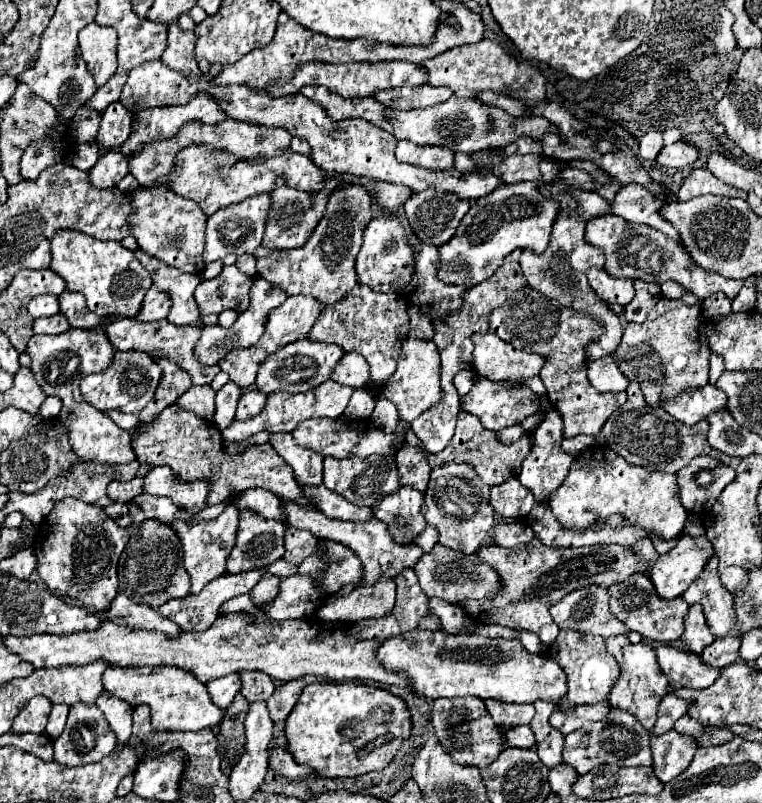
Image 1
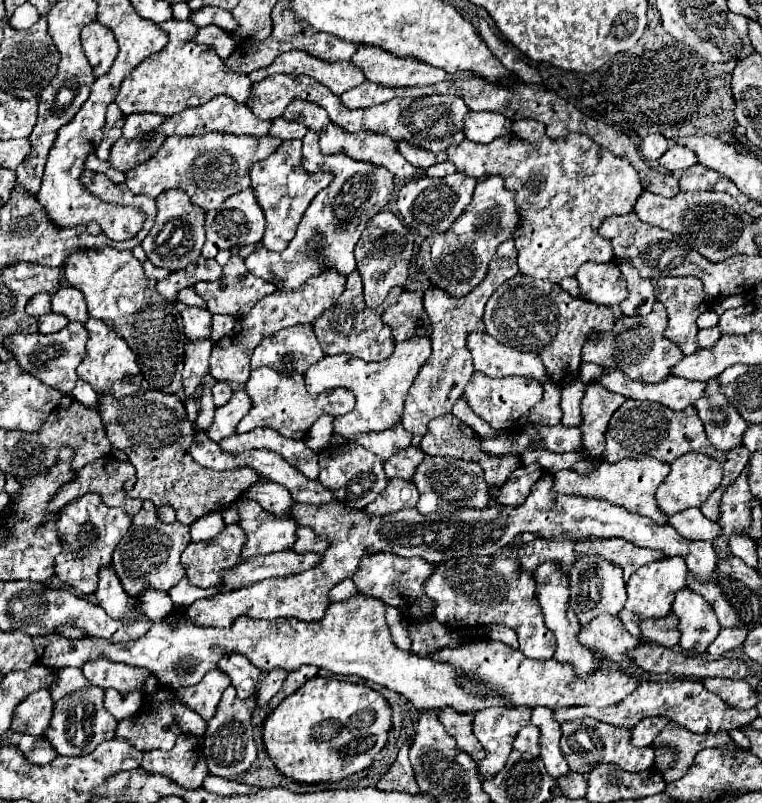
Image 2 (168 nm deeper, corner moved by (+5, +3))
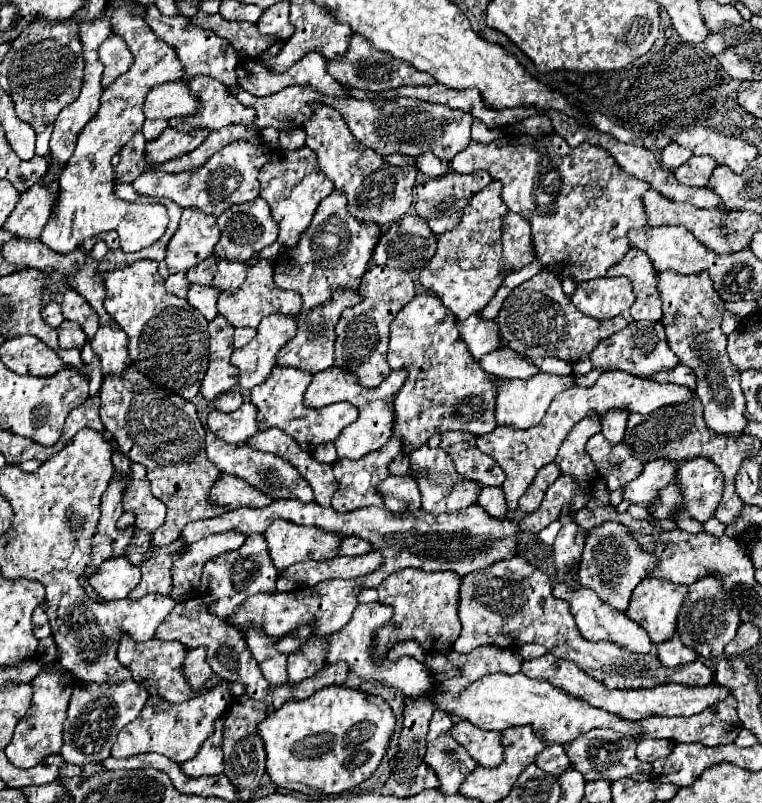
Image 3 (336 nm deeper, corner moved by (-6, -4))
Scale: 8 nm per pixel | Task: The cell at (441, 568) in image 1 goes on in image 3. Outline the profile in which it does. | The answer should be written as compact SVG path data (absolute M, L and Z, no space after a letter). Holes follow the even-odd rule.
M512 557L498 561L486 569L468 573L460 585L460 621L462 633L454 643L454 649L472 651L480 645L514 647L524 643L540 643L548 653L574 661L586 675L596 679L608 689L634 689L634 687L658 687L666 683L680 685L708 685L712 681L712 669L702 661L686 663L684 667L664 667L656 653L640 655L630 653L618 643L588 641L576 631L568 603L552 595L552 581L546 573L532 567L524 557Z

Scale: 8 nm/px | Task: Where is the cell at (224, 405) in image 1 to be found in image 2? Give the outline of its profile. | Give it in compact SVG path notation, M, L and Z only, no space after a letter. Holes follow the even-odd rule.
M219 380L219 382L213 386L213 400L215 400L215 406L217 406L217 408L225 406L231 396L233 396L233 390L231 390L229 382Z

